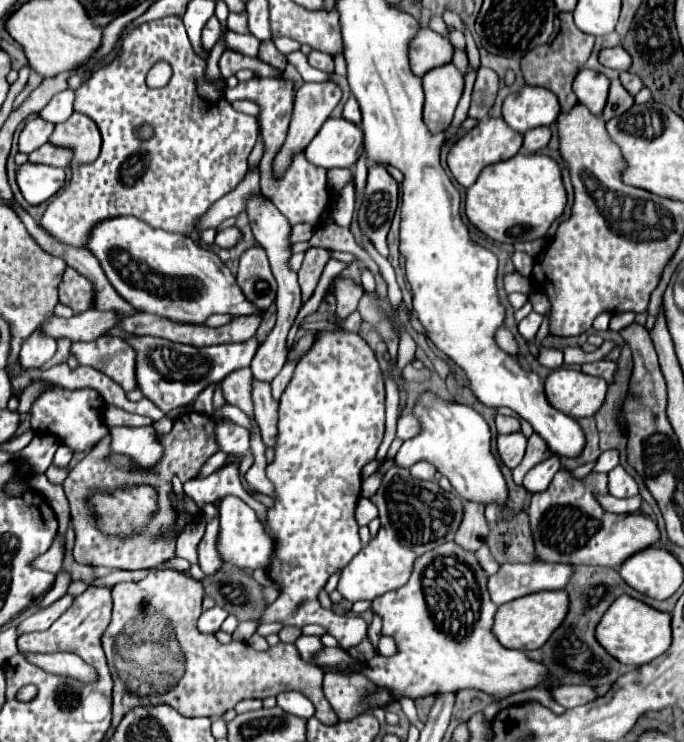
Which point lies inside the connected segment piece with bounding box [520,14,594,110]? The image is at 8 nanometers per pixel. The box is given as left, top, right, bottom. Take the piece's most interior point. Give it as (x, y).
(553, 66)

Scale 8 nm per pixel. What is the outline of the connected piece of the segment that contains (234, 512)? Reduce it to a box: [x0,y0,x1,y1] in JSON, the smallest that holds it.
[216,496,274,568]

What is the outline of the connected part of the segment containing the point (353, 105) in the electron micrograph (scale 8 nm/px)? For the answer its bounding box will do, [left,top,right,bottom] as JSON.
[342,96,362,126]

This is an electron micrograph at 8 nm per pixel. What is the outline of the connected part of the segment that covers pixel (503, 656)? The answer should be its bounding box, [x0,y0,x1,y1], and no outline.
[362,544,554,716]

